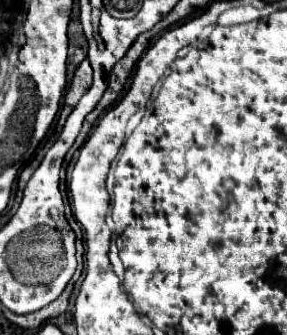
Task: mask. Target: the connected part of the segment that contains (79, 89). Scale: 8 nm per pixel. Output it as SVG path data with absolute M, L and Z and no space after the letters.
M83 60L79 64L75 76L73 76L71 86L67 88L67 94L65 94L65 100L63 100L63 108L61 108L61 114L59 114L59 126L65 122L65 118L71 114L71 110L77 106L79 98L89 90L91 76L93 76L91 64L89 64L89 60Z

